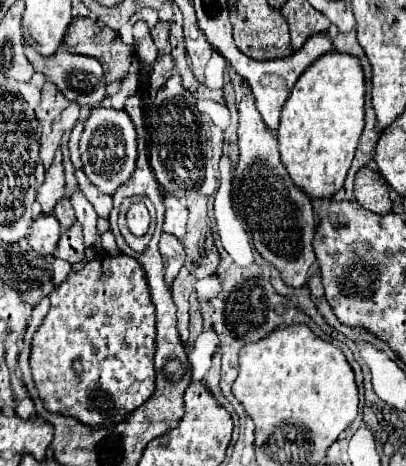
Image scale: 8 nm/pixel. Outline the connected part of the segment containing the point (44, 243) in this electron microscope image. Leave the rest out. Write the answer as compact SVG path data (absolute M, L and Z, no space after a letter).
M40 214L30 228L30 246L40 254L40 256L50 256L54 254L56 246L60 240L60 224L52 214Z

